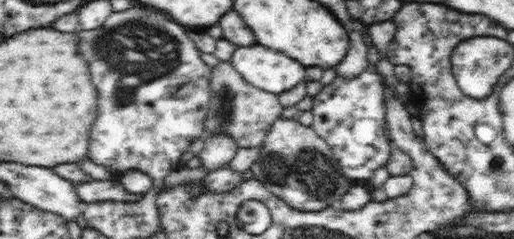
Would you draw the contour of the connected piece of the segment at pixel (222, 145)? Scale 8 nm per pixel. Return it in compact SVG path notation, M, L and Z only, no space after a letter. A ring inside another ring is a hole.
M212 133L206 134L203 140L205 141L204 148L199 153L202 167L210 172L229 167L229 163L239 150L234 139L224 133Z

